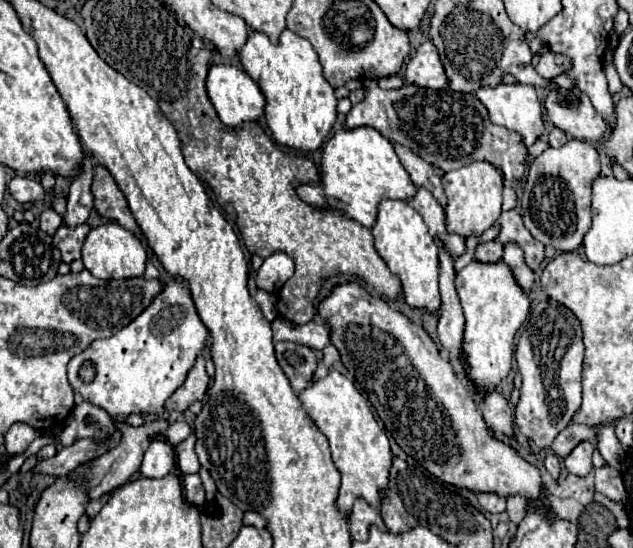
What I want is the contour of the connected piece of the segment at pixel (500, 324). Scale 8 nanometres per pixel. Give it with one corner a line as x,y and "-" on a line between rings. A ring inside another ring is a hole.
470,262
456,274
456,292
464,310
464,336
462,336
462,358
466,364
466,376
470,380
470,390
476,398
494,390
502,378
512,370
514,336
528,316
530,300
520,290
512,272
504,262
482,264

